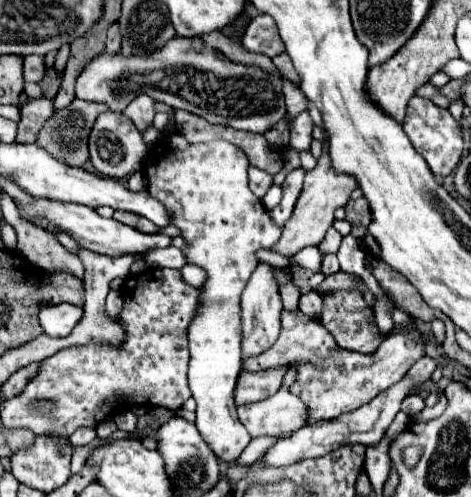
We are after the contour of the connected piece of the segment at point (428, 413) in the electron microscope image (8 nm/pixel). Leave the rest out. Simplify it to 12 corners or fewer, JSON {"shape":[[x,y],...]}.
{"shape":[[444,391],[434,407],[425,407],[409,422],[425,422],[439,417],[447,407]]}

